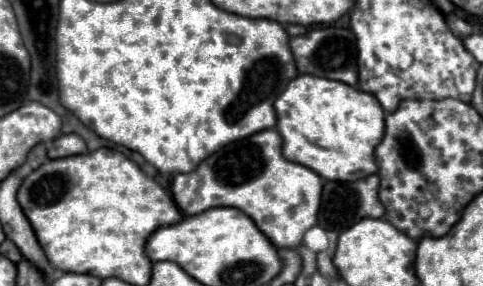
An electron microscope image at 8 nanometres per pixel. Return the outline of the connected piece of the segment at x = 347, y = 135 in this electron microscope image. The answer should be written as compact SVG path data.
M297 75L275 99L283 155L327 181L357 181L377 173L373 151L383 139L385 113L373 95L315 75Z

